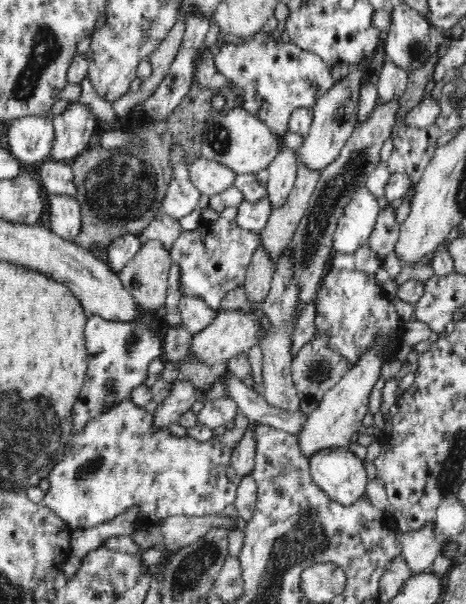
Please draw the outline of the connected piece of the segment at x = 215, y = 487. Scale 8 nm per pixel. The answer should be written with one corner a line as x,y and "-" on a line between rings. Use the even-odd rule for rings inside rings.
127,398
118,403
116,407
112,407
110,411
107,410
97,418
91,419
83,431
71,435
69,442
66,444
62,459
54,465
53,472
50,473
48,479
51,487
47,491
43,503
54,515
65,521
72,530
99,526
136,506
139,508
140,521
150,524
159,523
162,519
166,519
169,516
223,517
225,508
234,504
238,488
227,480
227,469
230,467
231,453
235,446
237,446
237,443
245,436
246,429
249,427
250,420
243,413
238,412
231,429
225,430
223,434
211,437
211,440
207,442
202,443
187,434
184,437
177,438
172,436
165,428
155,428
155,416
145,411
145,407
137,406
130,398

